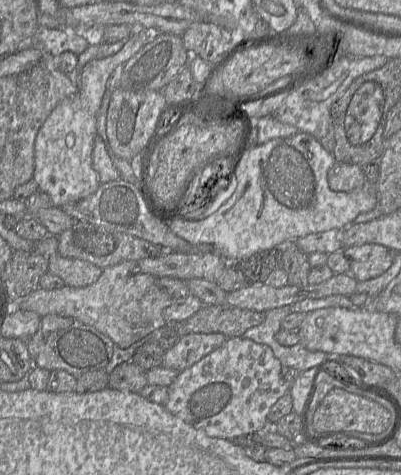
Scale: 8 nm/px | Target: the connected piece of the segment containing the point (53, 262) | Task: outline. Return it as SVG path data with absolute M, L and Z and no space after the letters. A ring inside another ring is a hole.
M56 253L48 258L48 271L60 277L66 286L86 287L96 282L103 269L84 260L61 256Z

